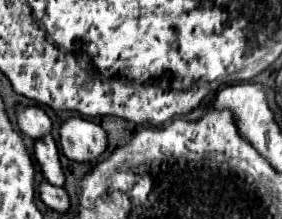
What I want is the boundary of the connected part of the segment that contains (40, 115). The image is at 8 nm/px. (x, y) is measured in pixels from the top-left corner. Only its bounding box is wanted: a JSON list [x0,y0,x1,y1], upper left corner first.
[16,106,52,140]

